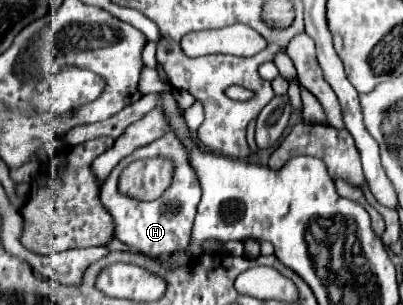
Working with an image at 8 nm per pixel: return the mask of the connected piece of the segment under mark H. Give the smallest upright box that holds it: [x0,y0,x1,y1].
[100,132,202,256]

